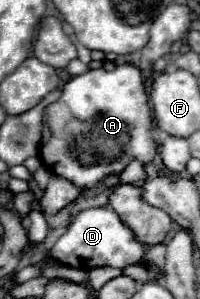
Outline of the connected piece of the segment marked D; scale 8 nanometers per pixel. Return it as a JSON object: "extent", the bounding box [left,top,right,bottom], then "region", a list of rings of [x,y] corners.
{"extent":[50,207,144,269],"region":[[[94,207],[94,209],[84,209],[78,213],[78,217],[72,221],[68,231],[56,241],[56,245],[50,249],[52,259],[56,259],[62,265],[78,267],[78,269],[94,269],[94,267],[128,267],[134,263],[140,263],[144,257],[144,245],[136,241],[132,231],[124,227],[116,211],[110,207]]]}

